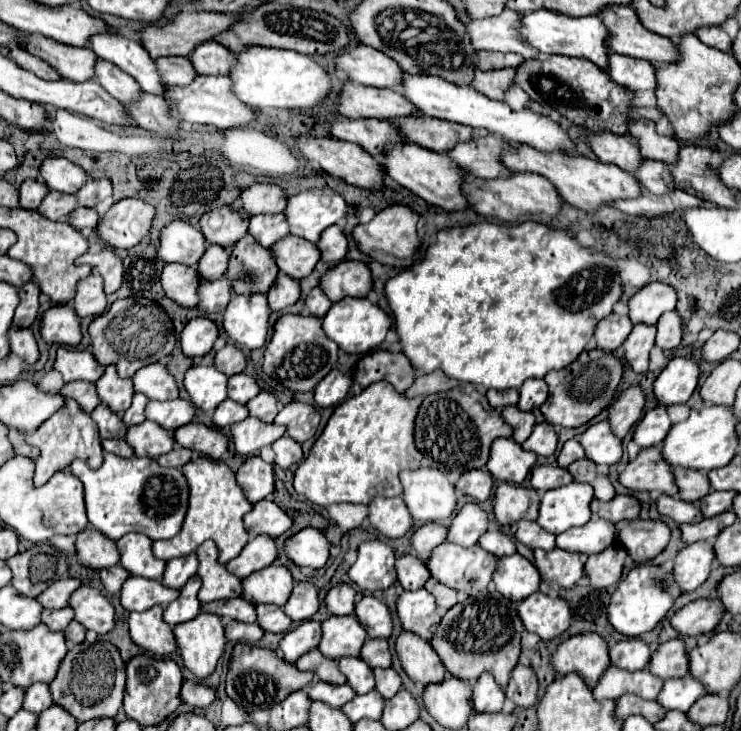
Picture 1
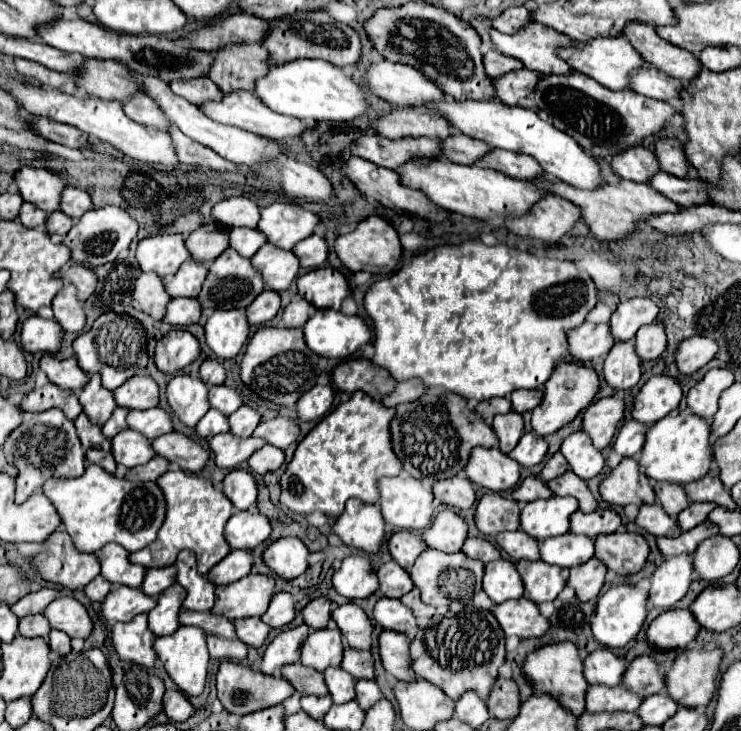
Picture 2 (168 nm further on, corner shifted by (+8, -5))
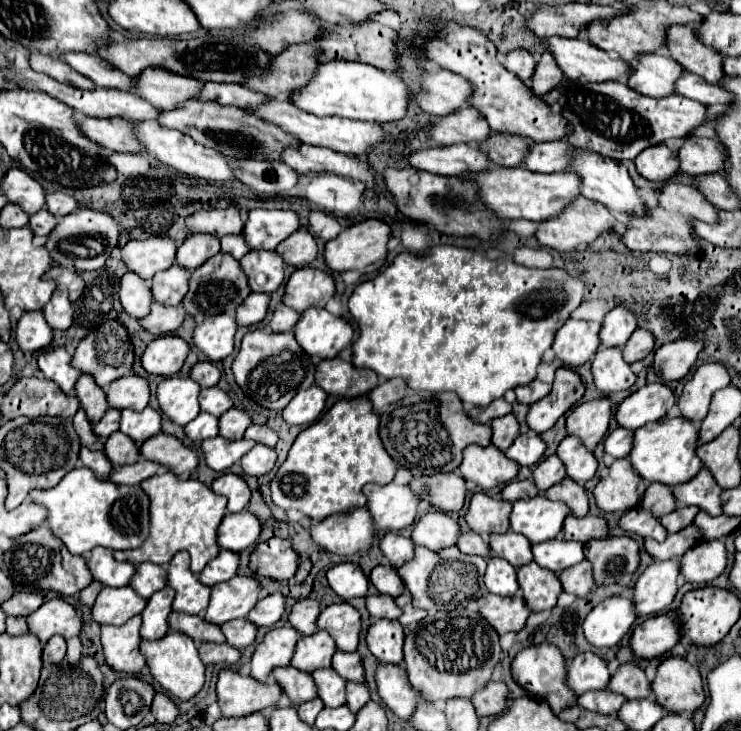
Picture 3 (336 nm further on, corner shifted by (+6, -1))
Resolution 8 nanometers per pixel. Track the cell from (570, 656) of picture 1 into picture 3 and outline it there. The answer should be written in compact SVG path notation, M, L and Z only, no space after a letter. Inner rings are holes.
M540 643L540 645L526 647L516 655L516 659L512 661L512 675L514 675L514 681L522 689L526 689L534 697L542 697L544 701L548 701L554 715L558 715L566 707L574 707L578 701L574 691L566 685L566 667L568 667L566 657L562 655L562 651L556 645Z

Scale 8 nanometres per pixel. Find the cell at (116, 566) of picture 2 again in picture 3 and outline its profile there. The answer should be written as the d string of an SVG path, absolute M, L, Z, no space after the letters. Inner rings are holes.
M94 547L88 555L88 567L100 583L108 587L124 587L130 583L136 567L132 563L120 563L114 559L114 551L106 547Z

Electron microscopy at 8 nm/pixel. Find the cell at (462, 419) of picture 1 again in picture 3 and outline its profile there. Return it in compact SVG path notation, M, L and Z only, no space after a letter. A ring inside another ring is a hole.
M414 391L400 399L400 403L392 403L382 411L380 439L398 467L406 467L414 477L420 477L454 471L462 463L464 447L472 443L482 447L490 445L492 427L472 421L460 397L452 391Z

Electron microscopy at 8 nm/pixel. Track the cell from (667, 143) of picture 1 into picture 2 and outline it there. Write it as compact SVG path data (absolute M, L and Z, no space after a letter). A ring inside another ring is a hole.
M660 139L656 143L656 157L660 167L676 177L686 177L690 173L690 163L684 155L684 143L678 139Z

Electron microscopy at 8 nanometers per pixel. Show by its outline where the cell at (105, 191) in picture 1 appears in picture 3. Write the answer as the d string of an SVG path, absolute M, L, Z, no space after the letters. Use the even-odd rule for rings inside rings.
M56 191L56 193L50 193L46 195L46 207L48 211L52 211L56 217L60 215L70 215L72 211L78 209L78 201L70 195L70 193L64 193L64 191Z

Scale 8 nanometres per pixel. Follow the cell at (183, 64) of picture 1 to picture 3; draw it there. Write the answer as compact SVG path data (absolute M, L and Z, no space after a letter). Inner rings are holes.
M204 83L204 87L196 95L198 101L216 101L220 105L236 105L236 107L254 107L256 103L264 103L266 95L248 91L238 83Z

